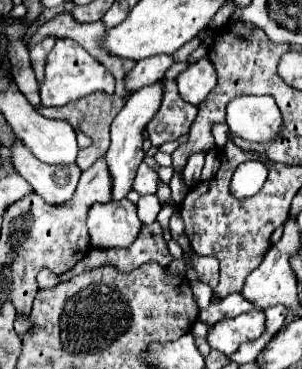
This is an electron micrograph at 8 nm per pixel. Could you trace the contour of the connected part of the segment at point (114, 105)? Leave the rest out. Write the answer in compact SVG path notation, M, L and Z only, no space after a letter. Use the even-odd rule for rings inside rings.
M94 93L76 103L68 103L66 107L46 107L40 103L36 111L40 111L44 117L70 121L78 131L84 131L94 141L94 151L82 151L78 157L78 167L84 171L108 149L110 123L114 115L124 107L124 103L126 101L118 95ZM100 145L102 145L102 151L100 151Z

